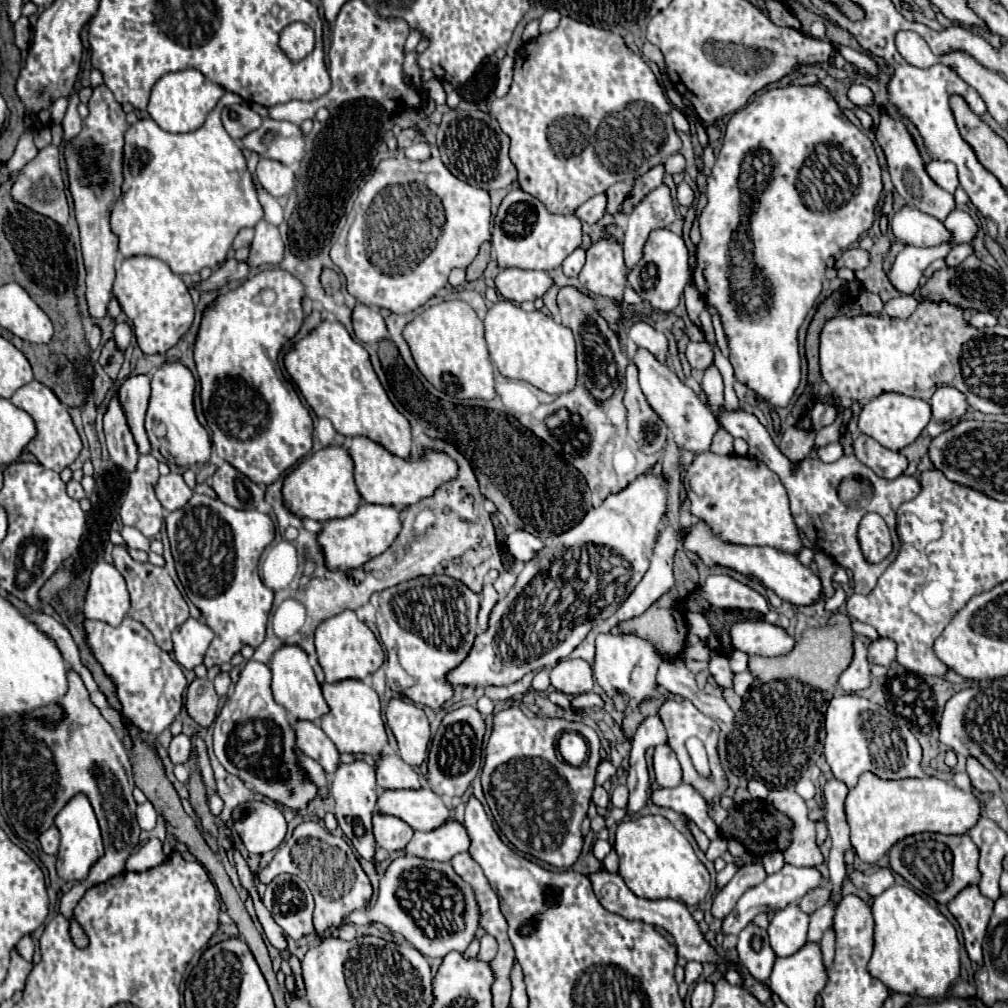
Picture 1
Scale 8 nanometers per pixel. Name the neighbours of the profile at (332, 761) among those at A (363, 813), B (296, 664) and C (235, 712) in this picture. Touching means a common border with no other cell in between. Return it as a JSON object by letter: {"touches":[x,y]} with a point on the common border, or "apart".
{"A":{"touches":[336,769]},"B":{"touches":[307,720]},"C":{"touches":[294,737]}}

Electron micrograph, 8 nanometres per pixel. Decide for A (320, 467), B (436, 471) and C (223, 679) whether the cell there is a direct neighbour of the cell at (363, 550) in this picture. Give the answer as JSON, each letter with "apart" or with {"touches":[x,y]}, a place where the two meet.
{"A":{"touches":[343,516]},"B":{"touches":[382,504]},"C":"apart"}

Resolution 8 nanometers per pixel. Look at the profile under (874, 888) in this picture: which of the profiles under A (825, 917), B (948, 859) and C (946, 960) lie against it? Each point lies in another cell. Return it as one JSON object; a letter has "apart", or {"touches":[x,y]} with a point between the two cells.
{"A":"apart","B":{"touches":[890,868]},"C":{"touches":[883,891]}}

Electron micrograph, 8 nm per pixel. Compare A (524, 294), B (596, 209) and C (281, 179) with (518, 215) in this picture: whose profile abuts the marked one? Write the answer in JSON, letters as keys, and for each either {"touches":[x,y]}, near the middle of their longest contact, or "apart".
{"A":{"touches":[525,268]},"B":{"touches":[578,217]},"C":"apart"}

